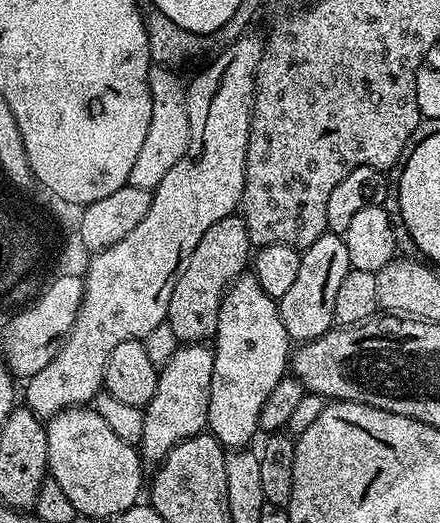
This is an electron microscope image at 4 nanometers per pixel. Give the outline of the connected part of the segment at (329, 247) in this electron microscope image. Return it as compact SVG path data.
M325 230L318 238L318 242L314 242L309 248L300 252L298 275L291 284L290 290L286 290L286 294L282 294L282 298L278 301L282 326L286 326L289 341L307 342L326 334L333 328L334 302L338 299L338 286L342 286L342 278L346 278L346 274L351 267L345 237L335 232Z

